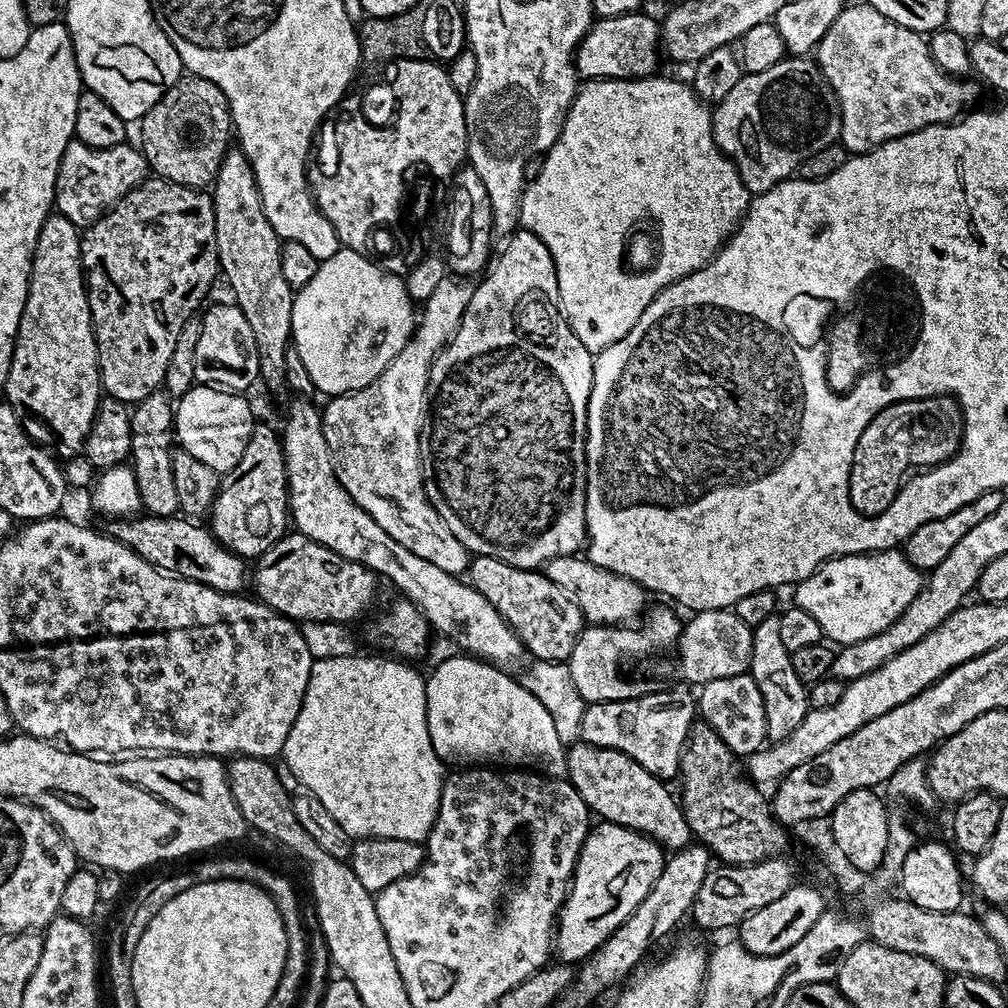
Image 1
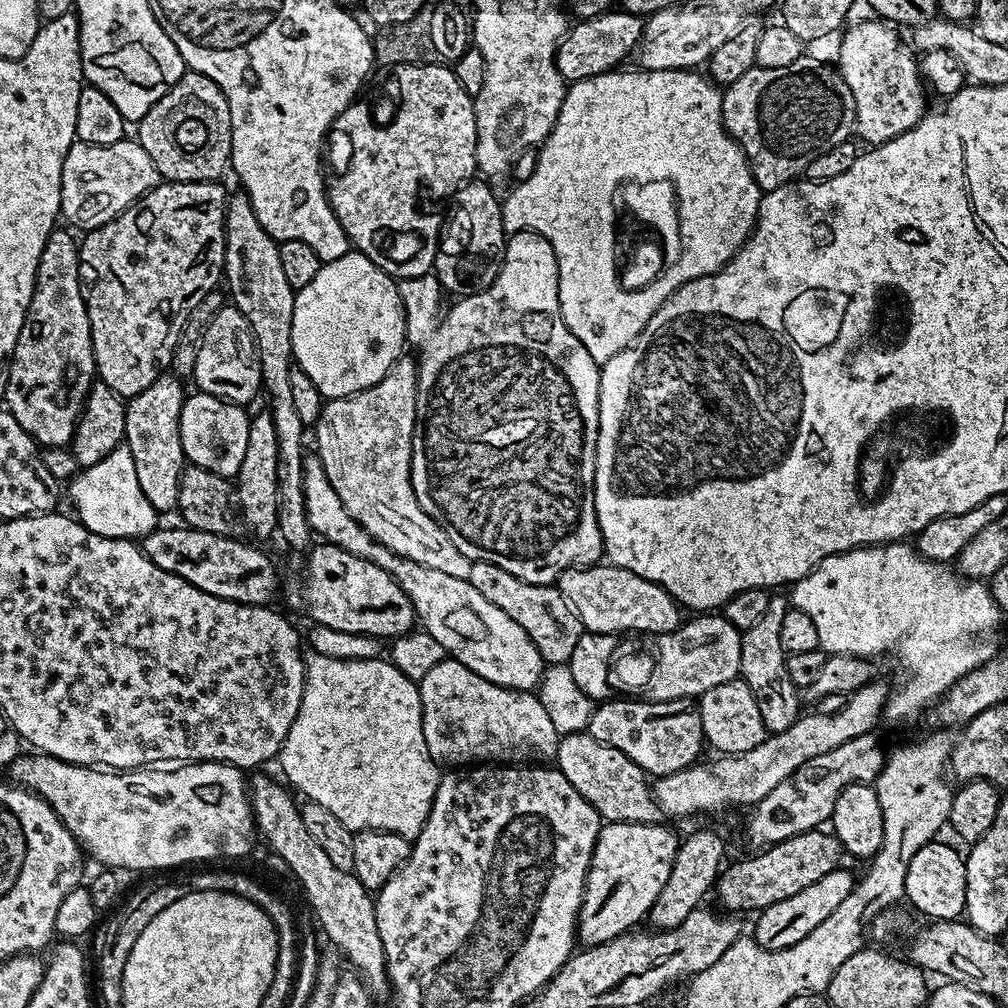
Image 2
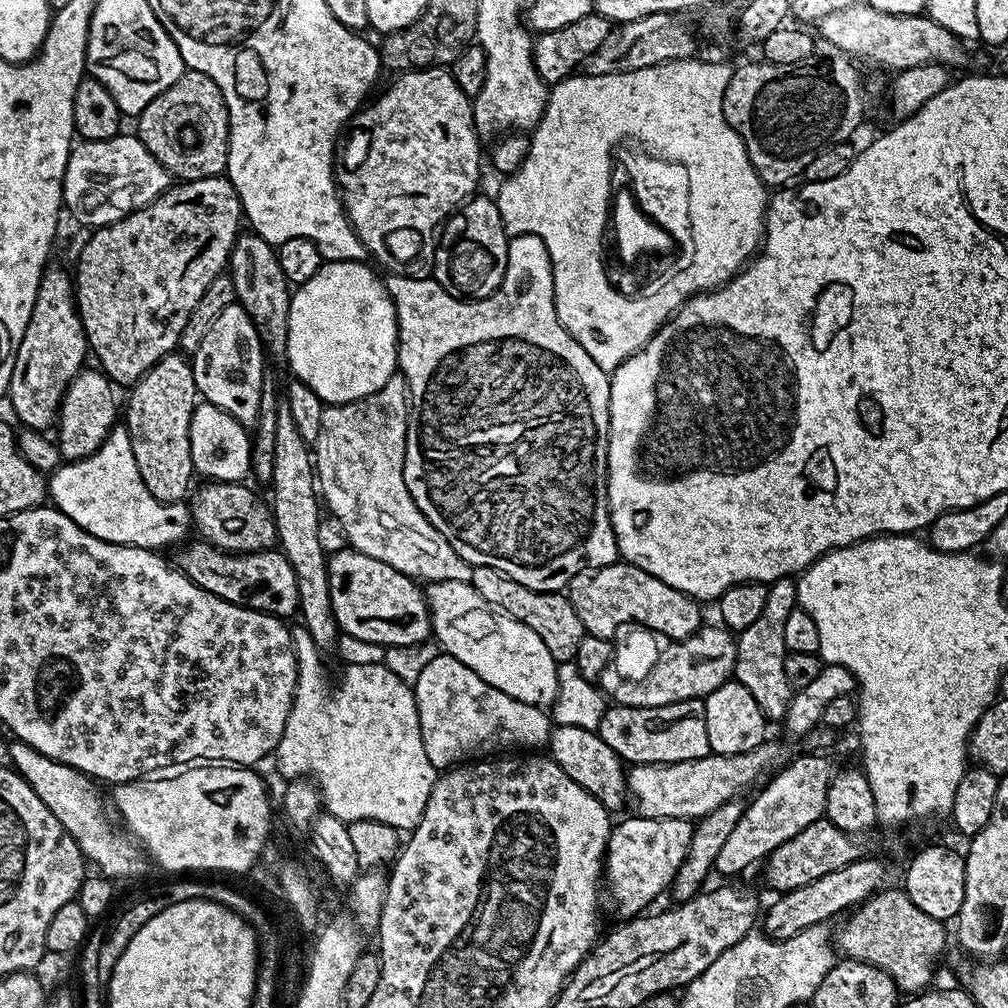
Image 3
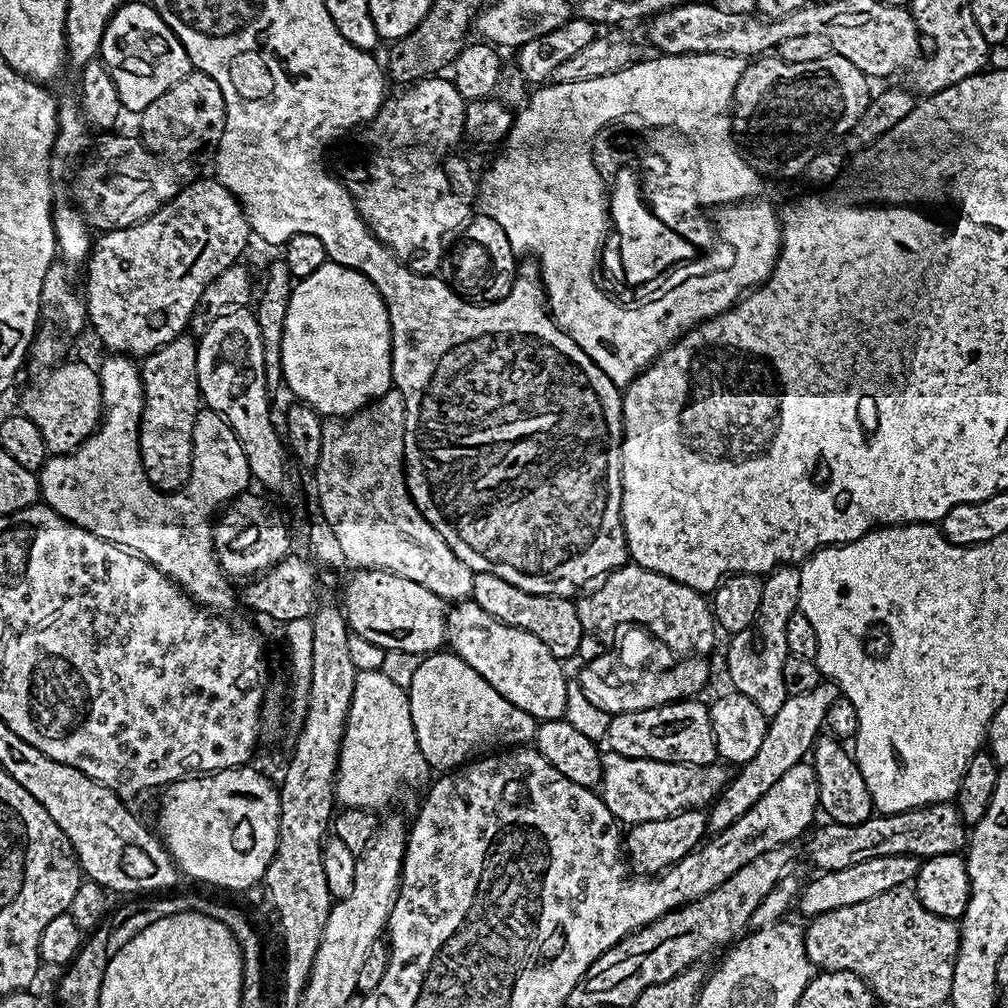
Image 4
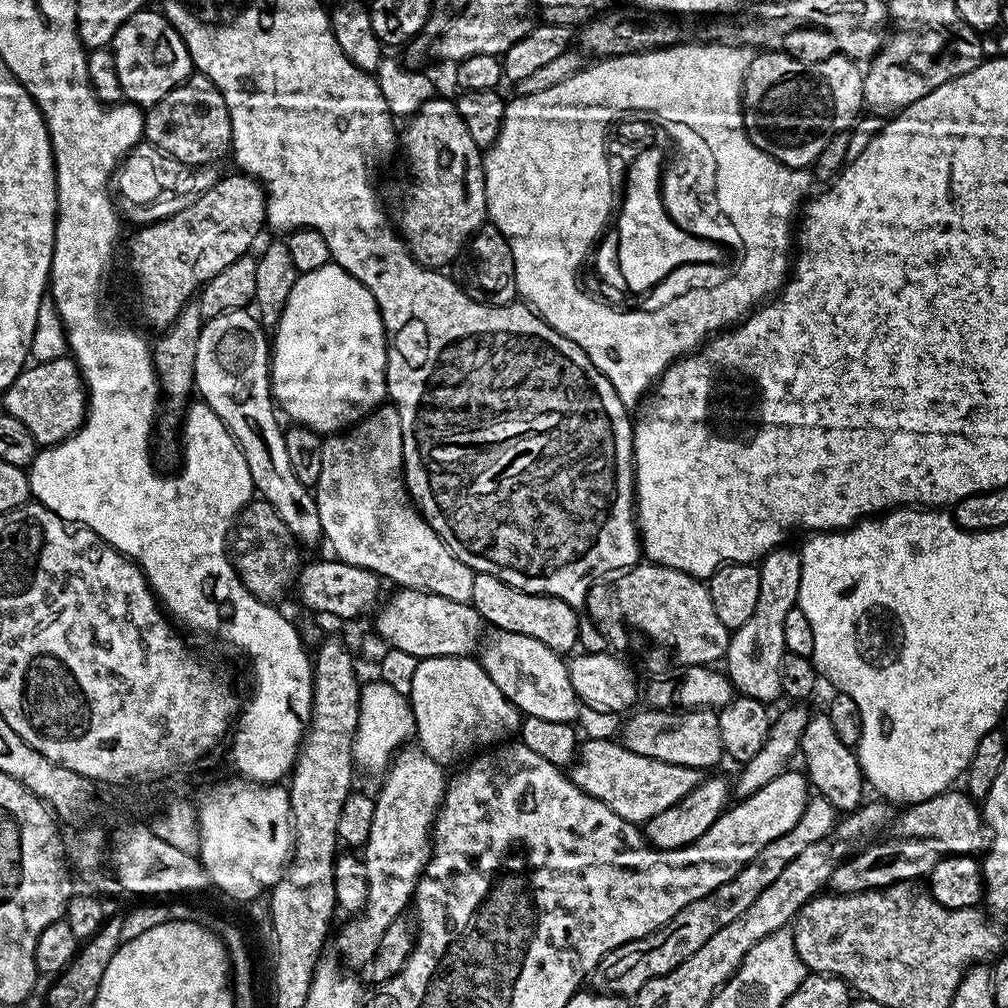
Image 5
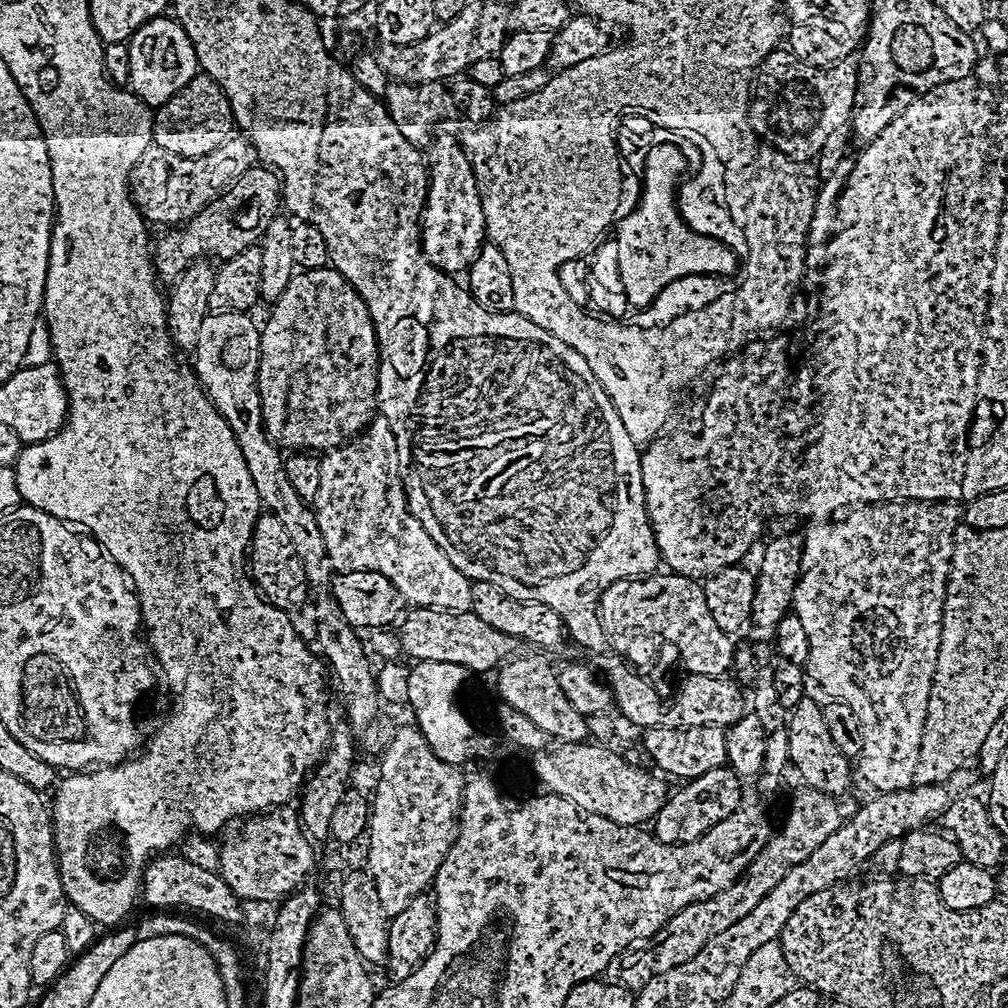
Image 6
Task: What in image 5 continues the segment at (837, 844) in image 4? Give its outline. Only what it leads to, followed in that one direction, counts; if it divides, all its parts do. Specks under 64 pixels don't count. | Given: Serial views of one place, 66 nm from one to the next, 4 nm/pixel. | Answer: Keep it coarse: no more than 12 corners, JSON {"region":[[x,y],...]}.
{"region":[[949,790],[890,821],[897,840],[976,856],[990,843],[977,801]]}

